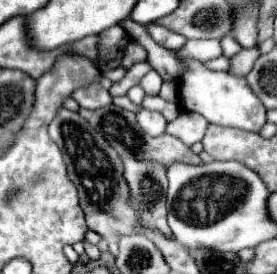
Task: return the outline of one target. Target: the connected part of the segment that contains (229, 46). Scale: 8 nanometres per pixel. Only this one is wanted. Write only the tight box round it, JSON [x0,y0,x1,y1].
[219,35,241,57]

